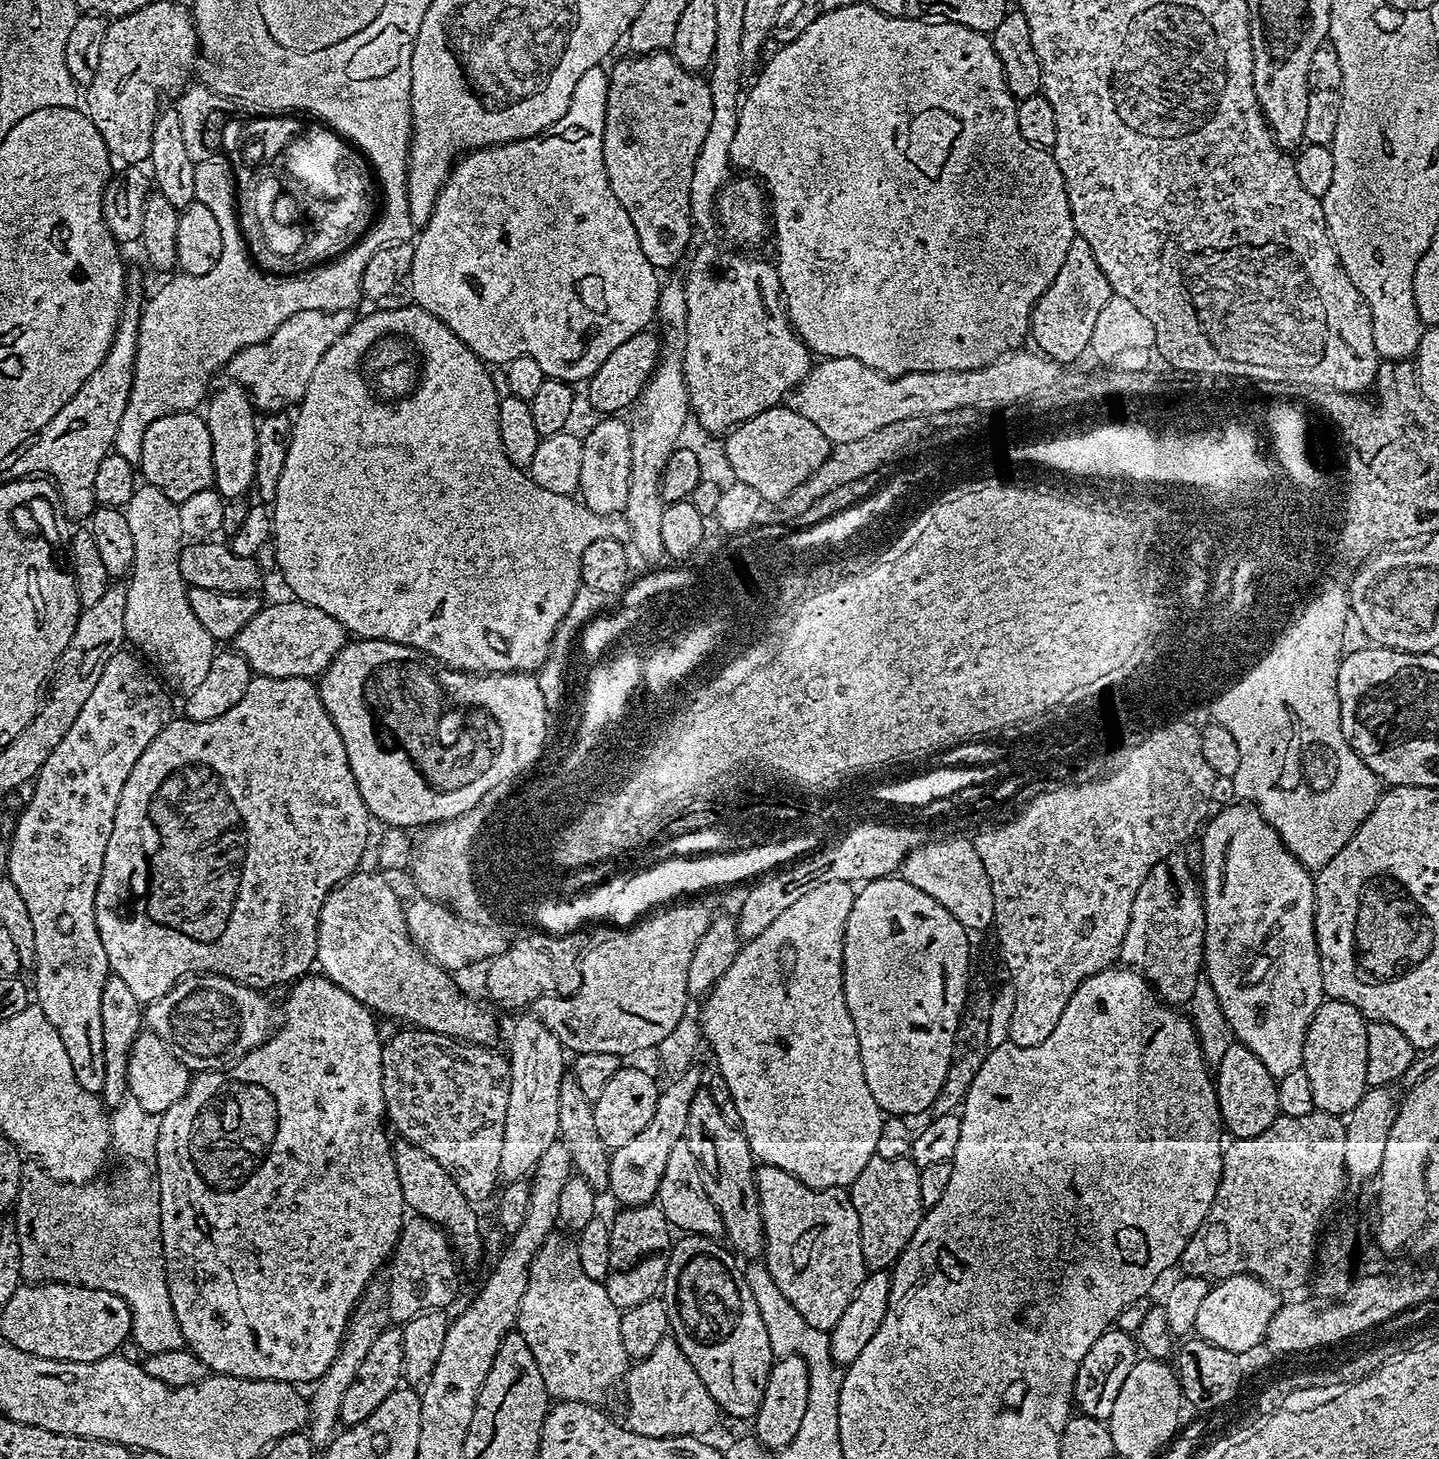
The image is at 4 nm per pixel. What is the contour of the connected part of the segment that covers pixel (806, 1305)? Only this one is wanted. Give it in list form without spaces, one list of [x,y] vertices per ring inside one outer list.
[[[770,1164],[757,1167],[756,1189],[764,1227],[762,1260],[770,1278],[774,1278],[774,1286],[782,1290],[786,1302],[790,1302],[790,1306],[794,1306],[794,1310],[798,1310],[798,1314],[802,1314],[802,1318],[814,1326],[814,1330],[831,1333],[866,1275],[858,1210],[854,1210],[851,1195],[843,1188],[811,1188],[798,1182],[794,1174],[786,1174],[786,1170],[778,1170],[778,1166]]]

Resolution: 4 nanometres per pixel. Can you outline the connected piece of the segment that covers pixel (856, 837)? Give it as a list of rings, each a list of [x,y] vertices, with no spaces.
[[[873,820],[860,821],[843,831],[840,836],[833,837],[817,850],[807,853],[804,857],[793,861],[779,869],[761,875],[742,900],[739,914],[736,914],[737,935],[745,941],[750,941],[758,934],[762,934],[777,916],[782,914],[787,907],[792,906],[798,898],[808,894],[810,890],[826,882],[846,881],[851,884],[865,884],[871,880],[879,880],[884,876],[893,875],[902,865],[906,856],[919,847],[924,840],[922,830],[911,826],[886,825]]]

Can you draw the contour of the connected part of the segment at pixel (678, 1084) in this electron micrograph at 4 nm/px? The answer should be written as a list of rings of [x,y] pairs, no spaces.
[[[694,1071],[679,1073],[668,1085],[663,1085],[654,1106],[654,1118],[650,1118],[646,1130],[642,1130],[642,1134],[637,1134],[632,1141],[626,1142],[626,1146],[615,1149],[609,1155],[608,1192],[620,1206],[636,1208],[640,1204],[651,1204],[656,1200],[656,1191],[662,1182],[662,1170],[666,1170],[666,1158],[670,1158],[670,1150],[685,1139],[690,1102],[694,1102],[694,1094],[702,1088],[700,1076]]]

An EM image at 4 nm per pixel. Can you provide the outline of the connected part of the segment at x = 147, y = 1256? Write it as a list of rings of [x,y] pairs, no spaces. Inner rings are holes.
[[[125,1098],[119,1107],[111,1113],[112,1146],[111,1151],[120,1155],[120,1165],[116,1173],[109,1178],[108,1184],[104,1178],[97,1178],[86,1184],[64,1184],[55,1180],[39,1162],[24,1164],[22,1178],[20,1179],[20,1194],[14,1205],[14,1223],[16,1233],[20,1239],[22,1250],[22,1277],[28,1282],[55,1282],[58,1284],[81,1284],[87,1288],[101,1288],[110,1290],[110,1294],[118,1294],[132,1308],[133,1317],[152,1316],[152,1328],[156,1332],[179,1333],[178,1318],[174,1318],[174,1306],[170,1302],[170,1290],[166,1286],[166,1270],[164,1269],[164,1255],[162,1254],[162,1238],[160,1237],[160,1187],[156,1181],[156,1147],[158,1146],[158,1126],[160,1117],[155,1112],[145,1110],[134,1099]]]

